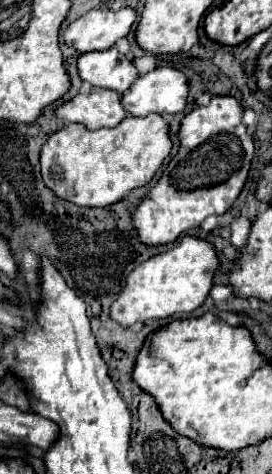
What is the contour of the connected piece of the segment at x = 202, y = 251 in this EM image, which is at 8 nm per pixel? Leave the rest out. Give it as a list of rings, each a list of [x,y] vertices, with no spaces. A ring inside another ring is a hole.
[[[183,236],[175,248],[145,260],[127,276],[125,290],[111,306],[111,318],[121,326],[131,326],[137,320],[147,322],[151,318],[169,318],[179,312],[193,312],[207,300],[219,268],[221,262],[211,242],[197,236]]]

